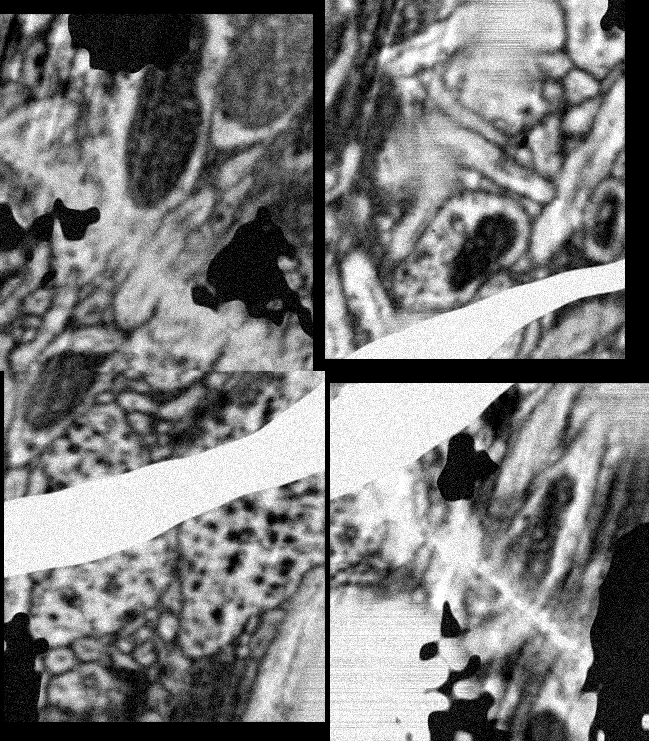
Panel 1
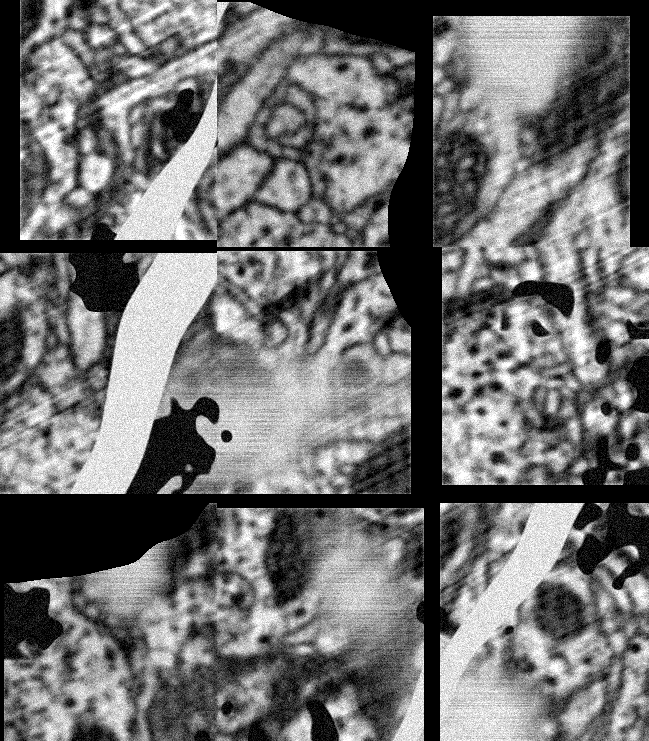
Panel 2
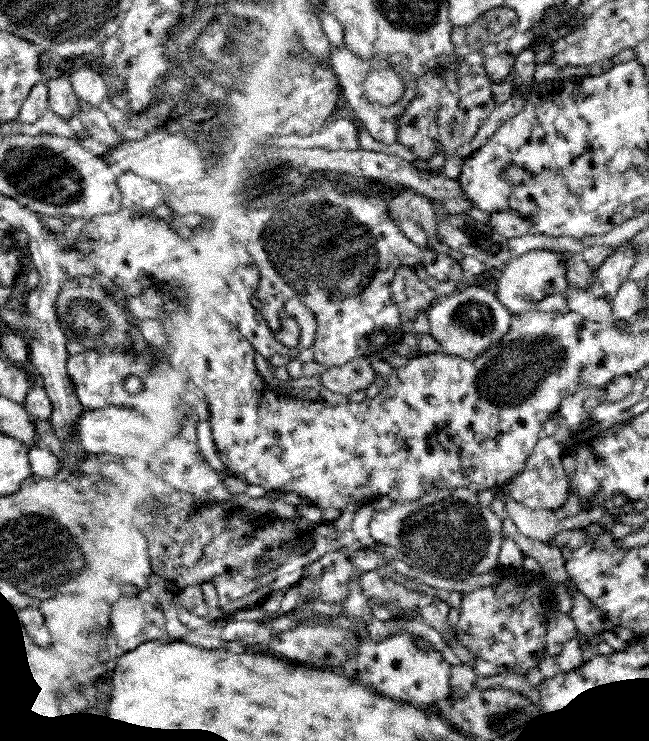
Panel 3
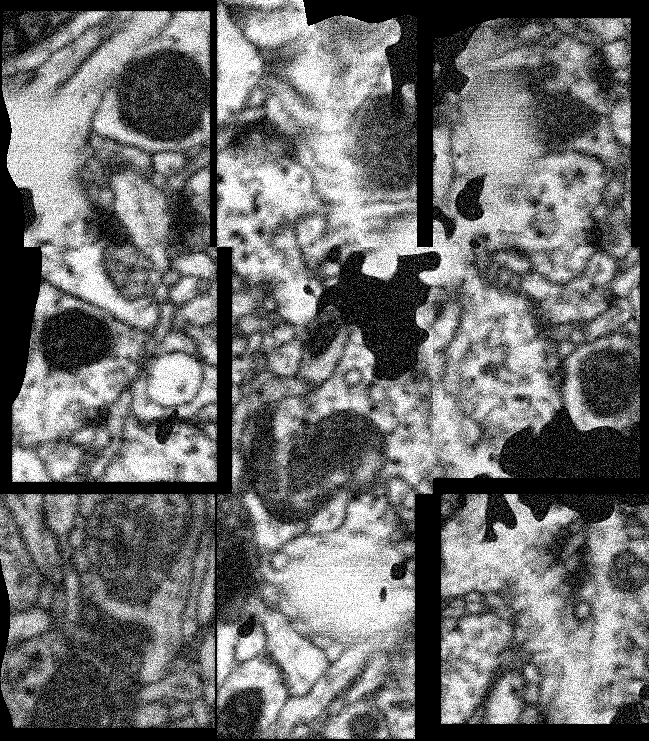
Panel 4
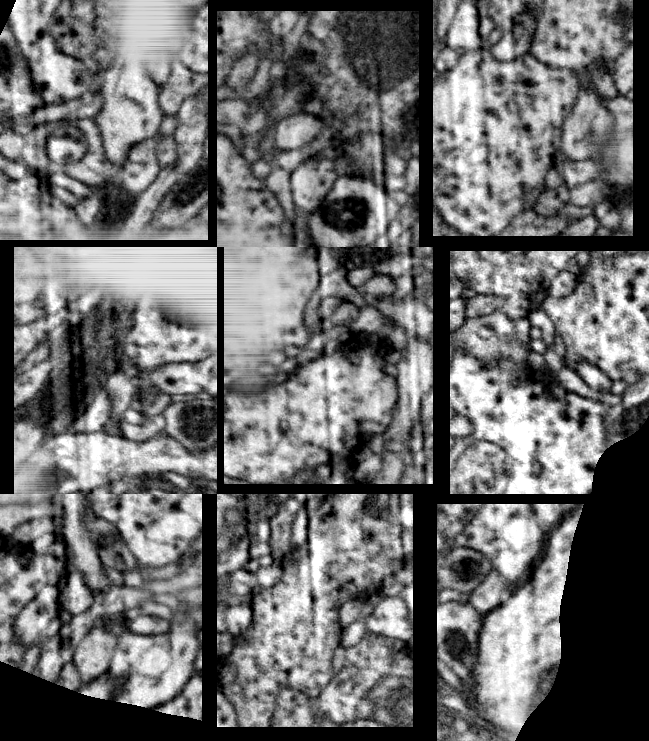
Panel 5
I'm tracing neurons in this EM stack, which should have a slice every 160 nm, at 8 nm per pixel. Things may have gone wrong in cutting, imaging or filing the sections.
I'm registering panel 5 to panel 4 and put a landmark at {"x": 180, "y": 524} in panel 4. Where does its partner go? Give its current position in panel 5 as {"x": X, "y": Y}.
{"x": 39, "y": 297}

